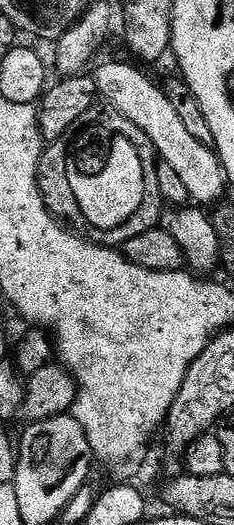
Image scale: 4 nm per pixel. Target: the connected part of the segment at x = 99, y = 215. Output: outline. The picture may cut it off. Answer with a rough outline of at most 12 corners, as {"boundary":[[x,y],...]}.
{"boundary":[[81,141],[69,168],[84,221],[115,229],[147,187],[138,145]]}

